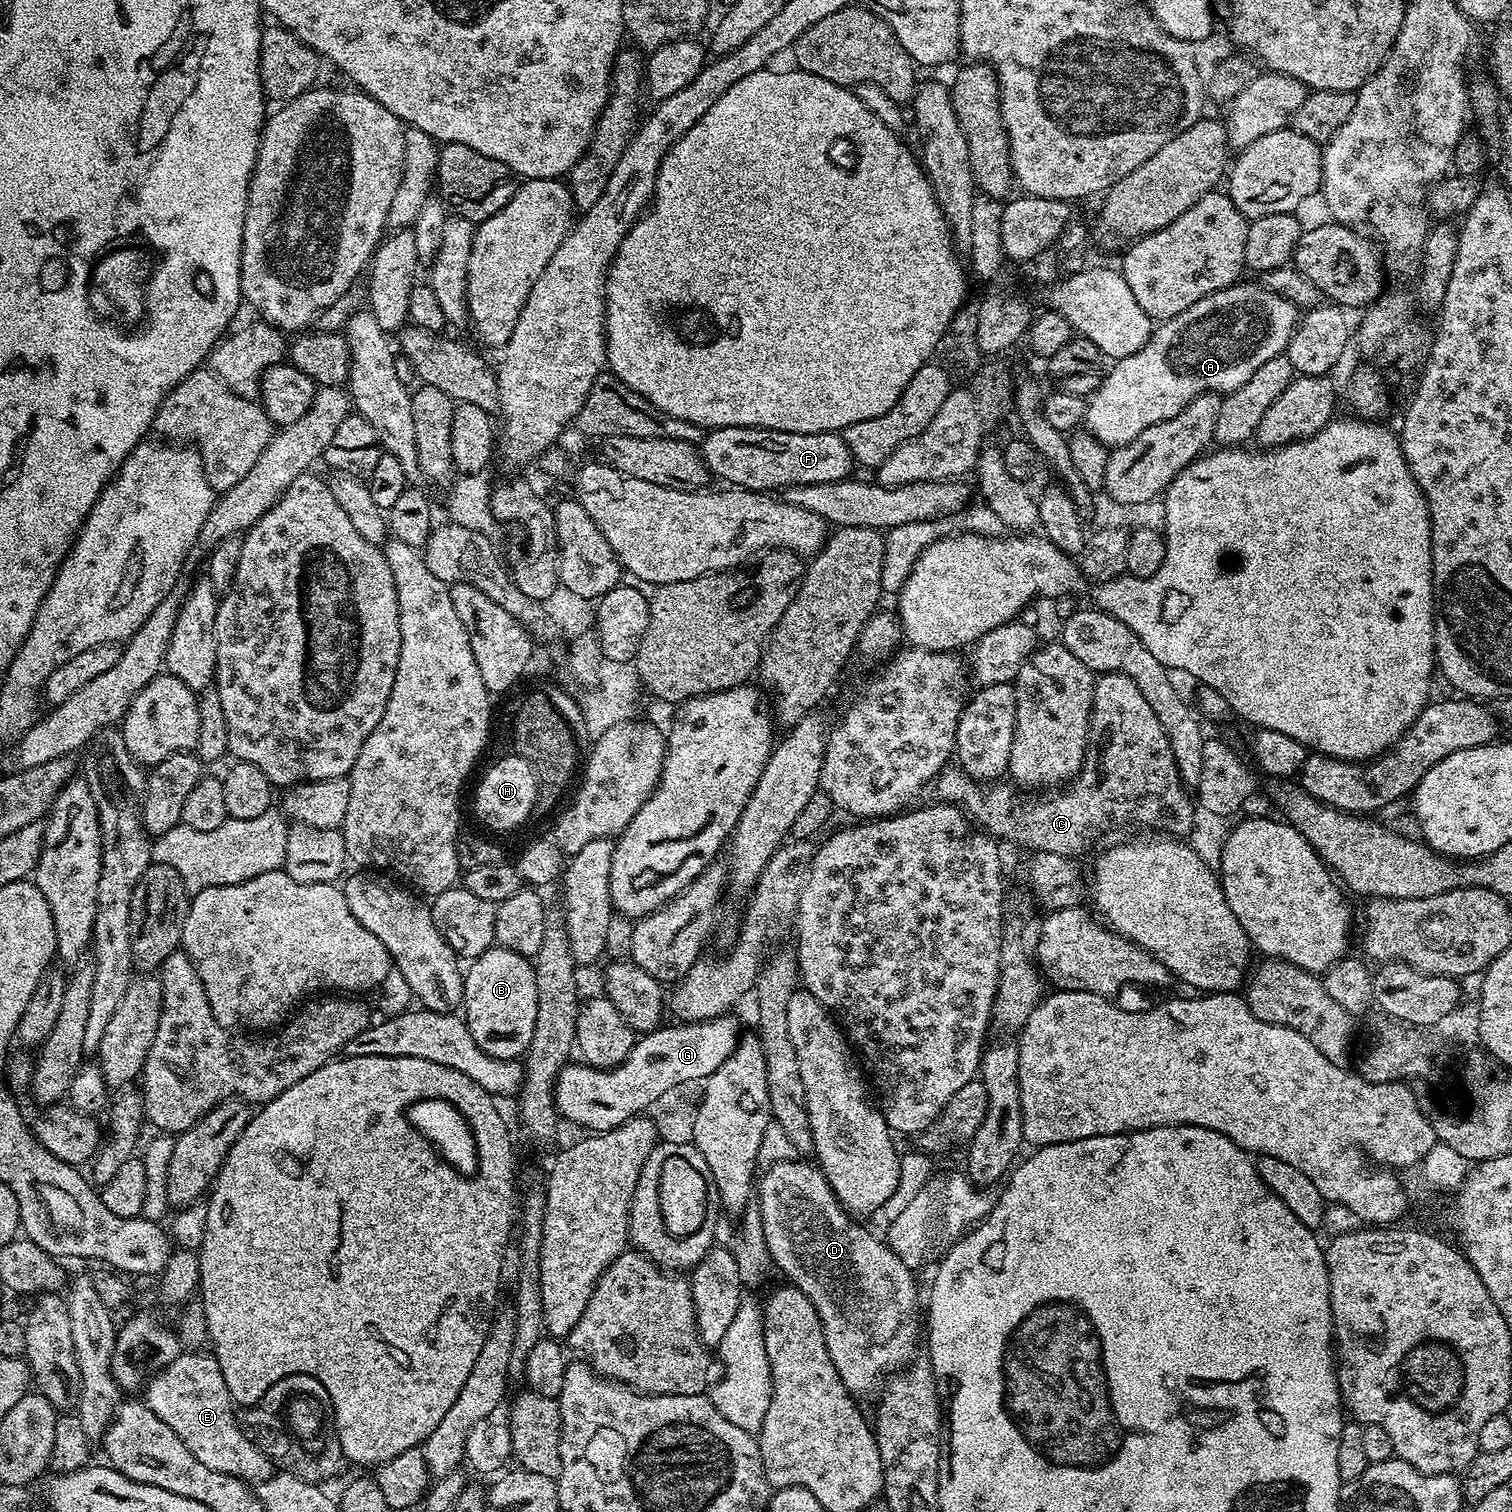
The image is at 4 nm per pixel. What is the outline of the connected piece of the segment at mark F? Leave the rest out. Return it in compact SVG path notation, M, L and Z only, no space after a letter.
M714 428L703 437L698 449L713 477L721 476L729 485L749 488L751 492L771 493L776 490L772 488L838 482L849 479L854 469L852 455L840 432L794 434L769 428Z

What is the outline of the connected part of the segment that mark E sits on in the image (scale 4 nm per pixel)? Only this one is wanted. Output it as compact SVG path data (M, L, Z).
M185 1350L163 1366L165 1368L153 1380L151 1377L147 1381L146 1403L178 1438L182 1438L182 1442L186 1442L186 1450L190 1450L202 1466L237 1476L245 1482L259 1482L274 1475L270 1457L236 1421L238 1408L232 1402L230 1390L226 1390L226 1378L222 1378L215 1356L204 1350Z

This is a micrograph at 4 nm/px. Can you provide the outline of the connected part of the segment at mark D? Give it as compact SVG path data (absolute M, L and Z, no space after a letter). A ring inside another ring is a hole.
M795 1158L790 1160L779 1160L774 1164L767 1165L766 1173L761 1175L758 1180L758 1209L761 1212L762 1230L765 1232L766 1246L769 1248L771 1263L781 1268L789 1276L791 1287L802 1290L806 1298L810 1298L813 1306L816 1308L822 1326L824 1327L824 1337L826 1338L826 1348L830 1358L834 1362L834 1368L838 1370L838 1376L846 1386L846 1390L857 1398L863 1398L873 1392L881 1391L882 1385L888 1377L907 1368L913 1360L917 1359L918 1352L916 1347L922 1344L922 1292L916 1289L916 1280L913 1269L908 1268L898 1254L894 1252L883 1239L872 1232L867 1232L863 1228L859 1219L853 1218L845 1208L840 1204L840 1199L832 1192L828 1185L828 1179L820 1171L815 1163L803 1164L803 1159Z

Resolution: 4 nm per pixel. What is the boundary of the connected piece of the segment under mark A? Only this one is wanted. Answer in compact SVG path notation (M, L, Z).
M1237 282L1228 288L1218 290L1182 310L1174 318L1157 323L1152 329L1152 337L1134 354L1115 361L1101 379L1096 392L1087 397L1084 424L1098 442L1109 449L1120 448L1124 444L1134 442L1142 430L1150 430L1150 426L1158 426L1158 422L1166 422L1166 418L1174 418L1194 398L1204 392L1227 394L1238 390L1246 382L1250 382L1250 374L1258 370L1270 358L1281 355L1287 349L1292 333L1297 331L1296 305L1290 303L1265 288L1259 282L1244 284Z

